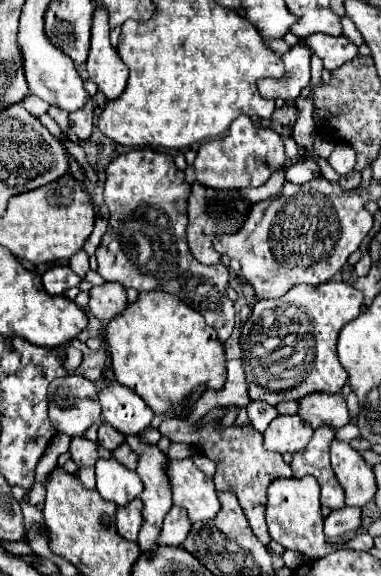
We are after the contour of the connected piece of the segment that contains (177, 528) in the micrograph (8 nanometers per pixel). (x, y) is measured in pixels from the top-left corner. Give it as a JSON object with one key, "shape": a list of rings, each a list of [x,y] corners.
{"shape":[[[172,506],[164,518],[164,526],[160,532],[160,544],[162,546],[180,546],[182,540],[186,540],[190,526],[192,526],[192,522],[186,516],[186,510]]]}

